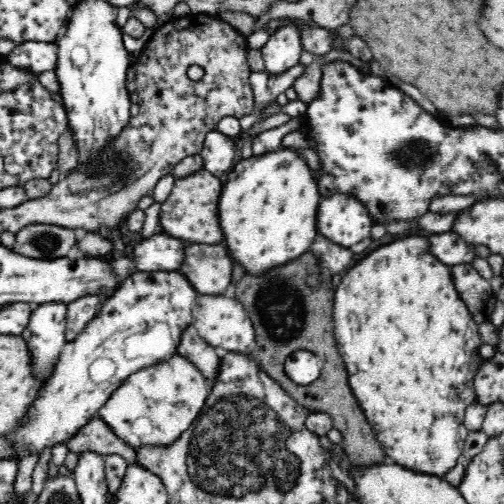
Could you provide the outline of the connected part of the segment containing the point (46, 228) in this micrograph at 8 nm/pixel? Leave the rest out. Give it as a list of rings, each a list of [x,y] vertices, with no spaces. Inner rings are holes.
[[[50,224],[26,226],[15,237],[15,252],[39,260],[67,257],[68,252],[76,245],[74,229]]]

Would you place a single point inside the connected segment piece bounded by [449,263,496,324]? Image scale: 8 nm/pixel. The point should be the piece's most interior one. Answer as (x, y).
(475, 291)

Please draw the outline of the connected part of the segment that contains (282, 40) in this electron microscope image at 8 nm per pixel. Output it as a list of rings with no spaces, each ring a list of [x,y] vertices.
[[[281,28],[277,33],[270,35],[267,43],[261,48],[264,71],[268,75],[278,78],[300,64],[302,50],[296,29]]]

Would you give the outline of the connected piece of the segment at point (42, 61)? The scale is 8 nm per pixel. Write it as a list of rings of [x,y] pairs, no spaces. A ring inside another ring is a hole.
[[[42,41],[19,43],[8,57],[14,66],[34,74],[40,70],[54,70],[57,46],[54,43]]]

